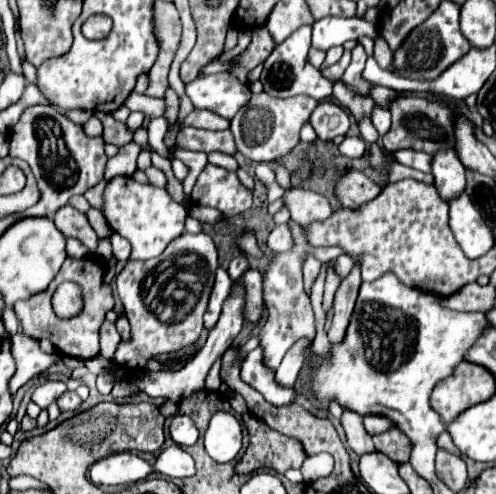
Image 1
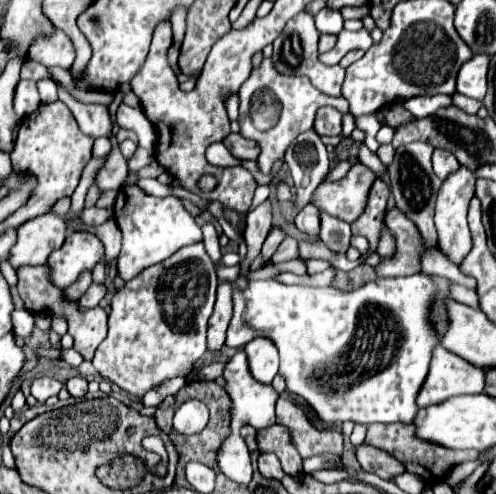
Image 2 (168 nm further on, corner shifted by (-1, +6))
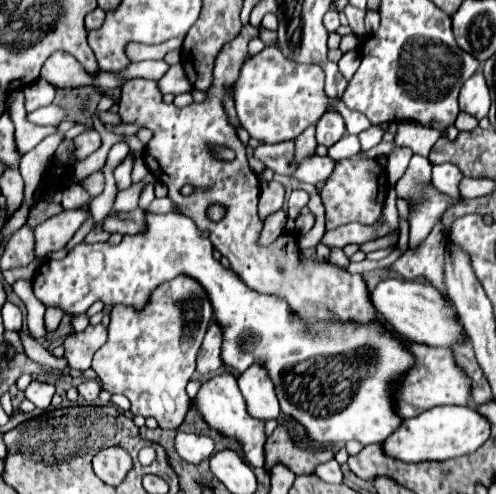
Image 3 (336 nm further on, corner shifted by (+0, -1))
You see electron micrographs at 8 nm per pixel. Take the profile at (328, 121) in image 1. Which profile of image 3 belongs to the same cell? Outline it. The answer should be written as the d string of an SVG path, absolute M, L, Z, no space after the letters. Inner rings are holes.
M325 112L325 116L321 116L321 120L317 122L317 142L327 148L333 146L337 140L341 140L345 132L347 132L345 122L335 112Z

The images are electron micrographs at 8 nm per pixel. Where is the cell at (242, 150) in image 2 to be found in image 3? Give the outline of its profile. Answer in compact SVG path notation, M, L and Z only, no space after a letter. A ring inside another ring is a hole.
M279 142L279 144L265 144L255 148L255 158L259 158L267 168L277 174L291 176L297 170L295 162L295 142Z

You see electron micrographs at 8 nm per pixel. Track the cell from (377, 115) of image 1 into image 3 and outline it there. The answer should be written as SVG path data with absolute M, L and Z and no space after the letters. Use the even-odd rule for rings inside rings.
M399 148L397 152L393 152L393 154L387 158L387 178L389 178L391 188L393 188L395 182L405 174L411 156L413 156L413 152L411 152L409 148L403 148L403 150Z

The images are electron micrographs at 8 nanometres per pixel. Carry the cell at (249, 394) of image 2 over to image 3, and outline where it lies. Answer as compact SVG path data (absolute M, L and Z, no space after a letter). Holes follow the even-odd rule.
M217 374L209 378L207 382L203 382L193 402L197 406L197 412L201 414L201 418L207 422L211 430L217 430L225 438L235 438L243 448L245 460L251 466L263 466L265 462L265 452L263 452L265 424L261 424L261 420L253 420L249 412L245 412L245 400L239 392L237 378L233 374Z

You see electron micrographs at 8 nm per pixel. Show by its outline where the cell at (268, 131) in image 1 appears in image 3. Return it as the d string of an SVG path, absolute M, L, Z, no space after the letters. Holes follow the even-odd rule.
M267 46L263 52L247 60L235 82L237 114L251 138L263 142L295 140L309 124L315 124L333 102L323 92L325 74L321 66L297 64L281 54L281 50Z

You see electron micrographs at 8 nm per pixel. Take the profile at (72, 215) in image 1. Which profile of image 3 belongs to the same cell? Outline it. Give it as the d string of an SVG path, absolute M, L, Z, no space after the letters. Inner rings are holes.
M141 208L133 212L117 212L115 216L107 216L103 228L113 234L143 234L145 232L145 212Z

